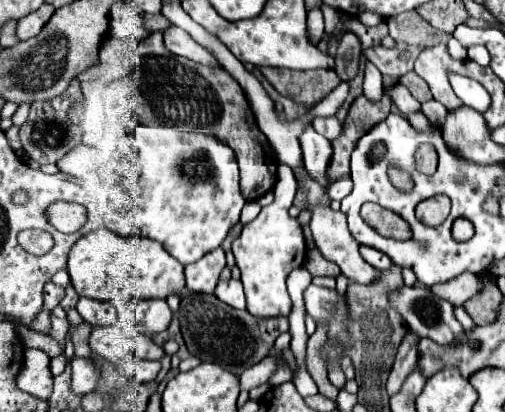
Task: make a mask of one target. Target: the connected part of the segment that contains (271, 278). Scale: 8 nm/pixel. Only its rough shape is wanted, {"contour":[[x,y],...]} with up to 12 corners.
{"contour":[[278,166],[274,202],[232,242],[248,312],[290,316],[288,274],[306,244],[288,208],[290,166]]}

